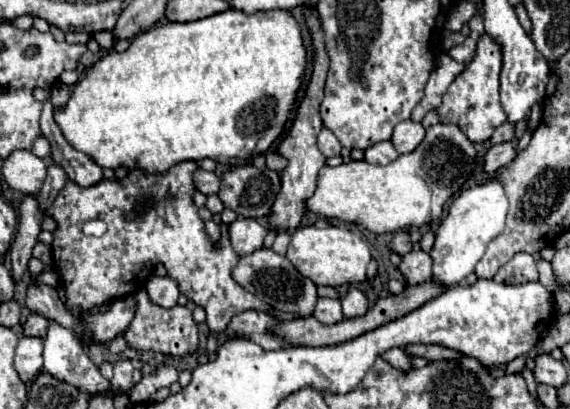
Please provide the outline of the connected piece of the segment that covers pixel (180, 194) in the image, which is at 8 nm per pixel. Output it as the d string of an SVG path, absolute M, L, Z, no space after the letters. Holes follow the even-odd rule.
M180 162L166 174L132 170L122 180L102 180L88 188L66 182L64 190L60 190L54 204L48 208L48 216L52 216L57 223L52 260L60 284L66 290L66 308L72 314L80 316L92 306L124 298L124 294L136 294L144 288L156 264L164 264L168 276L176 278L180 284L180 292L206 310L206 324L214 334L222 332L238 312L268 312L270 306L264 300L244 290L232 278L232 268L238 264L238 254L230 246L228 226L220 226L218 242L212 242L204 232L204 222L192 200L196 192L192 174L196 168L196 162ZM92 218L106 222L108 230L104 236L84 236L82 226Z

